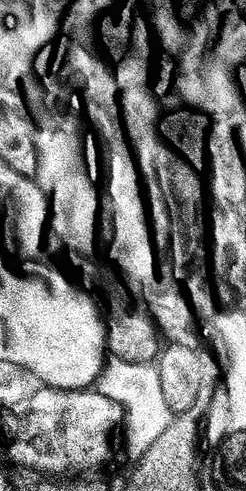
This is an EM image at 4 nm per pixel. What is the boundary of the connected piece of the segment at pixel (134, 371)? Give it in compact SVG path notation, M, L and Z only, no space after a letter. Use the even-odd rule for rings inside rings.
M116 363L113 367L111 364L105 381L103 395L122 405L127 415L129 449L137 453L149 451L158 441L158 437L166 433L174 418L174 412L168 407L166 393L163 392L159 370L148 363Z

